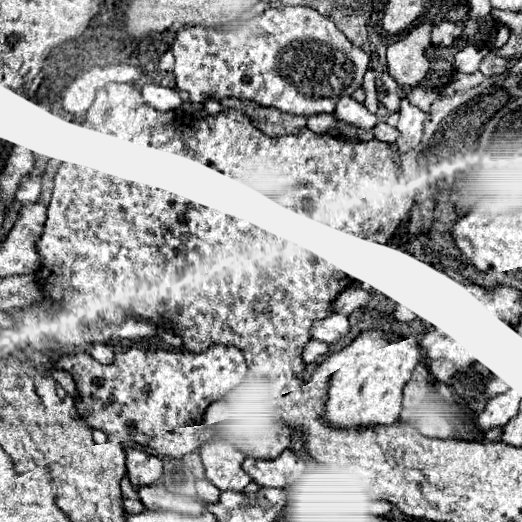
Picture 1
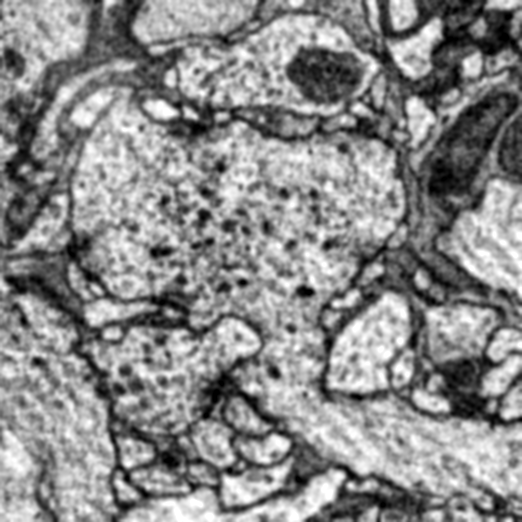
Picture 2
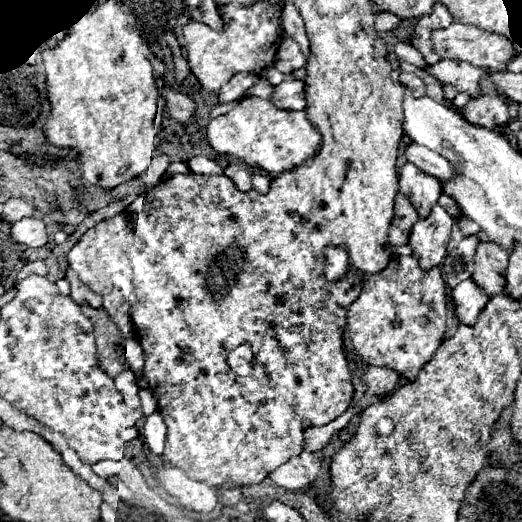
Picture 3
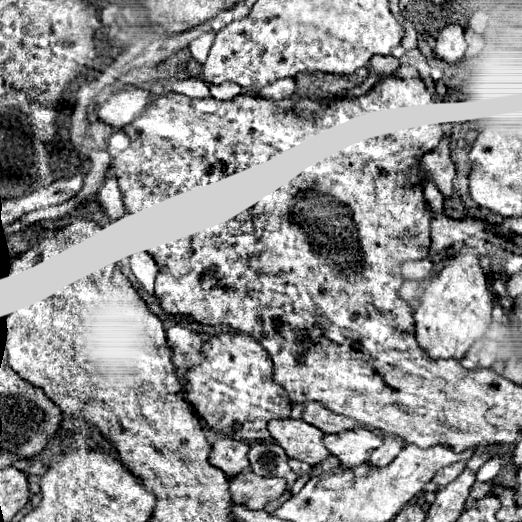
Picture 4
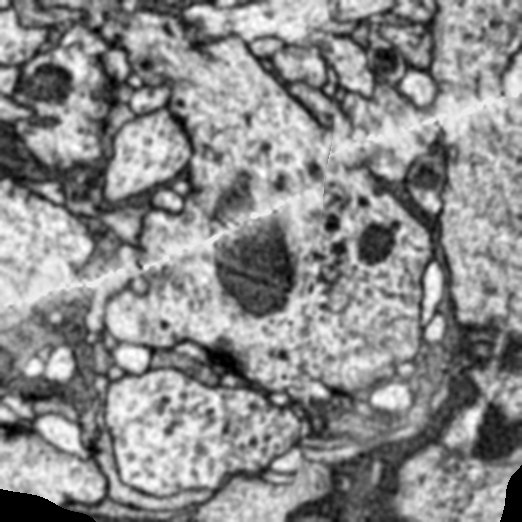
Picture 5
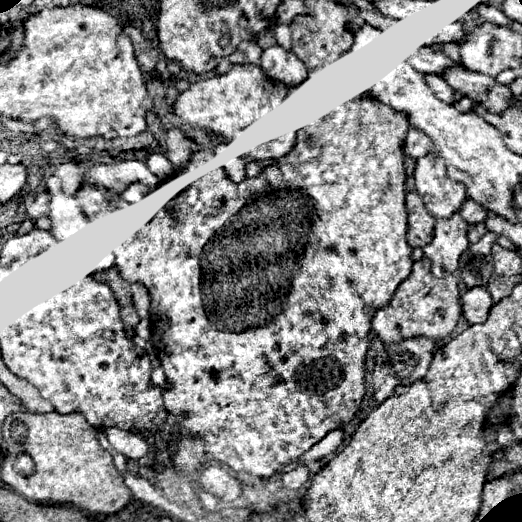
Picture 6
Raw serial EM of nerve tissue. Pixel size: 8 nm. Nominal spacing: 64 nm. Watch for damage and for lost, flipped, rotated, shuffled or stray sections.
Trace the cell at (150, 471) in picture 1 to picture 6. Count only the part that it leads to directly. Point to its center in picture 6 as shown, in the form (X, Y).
(477, 303)

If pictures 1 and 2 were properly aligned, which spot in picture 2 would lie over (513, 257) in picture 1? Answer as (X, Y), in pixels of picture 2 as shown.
(501, 270)

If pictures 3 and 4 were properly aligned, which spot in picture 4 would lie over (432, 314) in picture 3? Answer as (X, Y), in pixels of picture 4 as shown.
(228, 422)

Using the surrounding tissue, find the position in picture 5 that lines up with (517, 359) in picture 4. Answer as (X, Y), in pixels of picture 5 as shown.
(115, 81)

